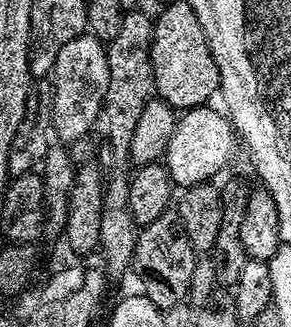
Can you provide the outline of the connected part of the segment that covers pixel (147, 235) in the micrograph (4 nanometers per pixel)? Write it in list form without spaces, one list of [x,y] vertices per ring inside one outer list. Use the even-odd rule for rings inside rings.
[[[170,211],[159,215],[155,223],[144,226],[138,232],[131,269],[137,272],[138,279],[145,284],[144,296],[149,297],[158,309],[166,311],[188,298],[191,275],[198,258],[191,247],[191,239],[187,239],[185,224],[176,212]]]

